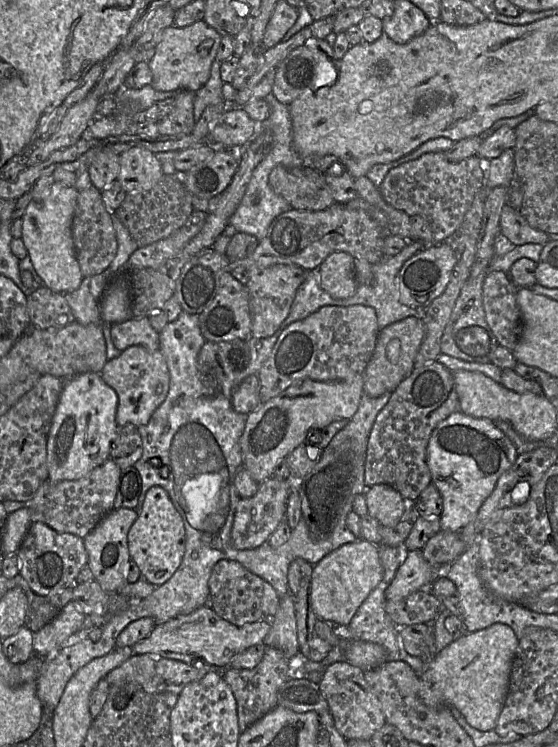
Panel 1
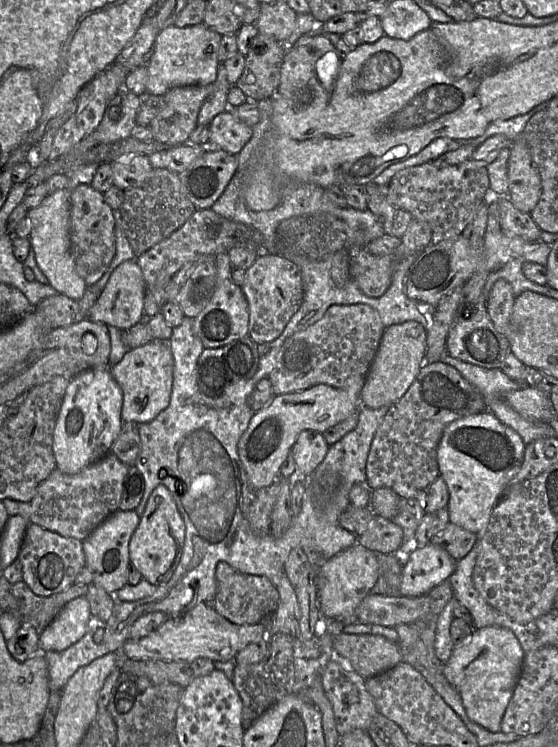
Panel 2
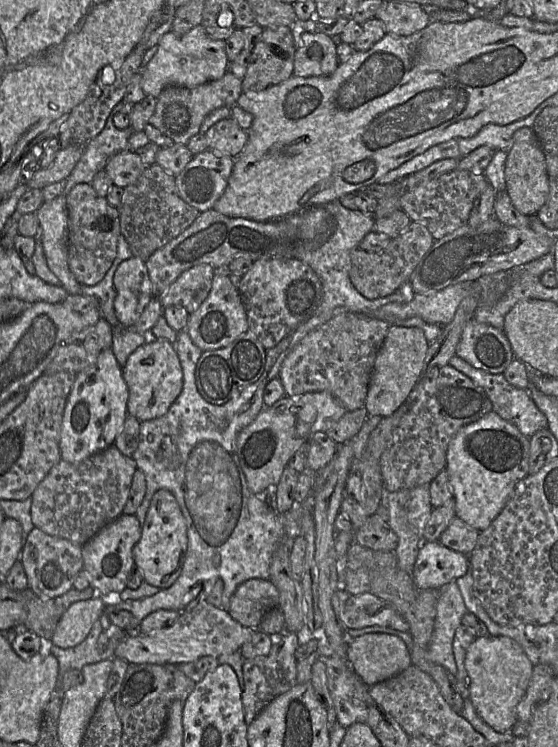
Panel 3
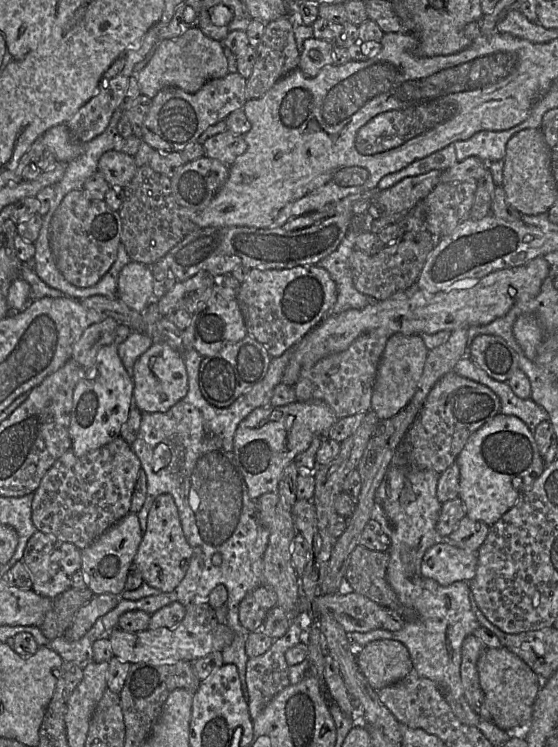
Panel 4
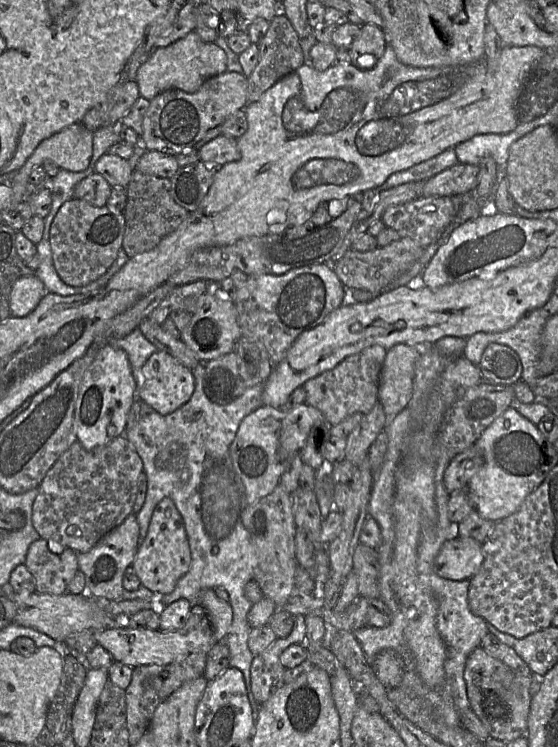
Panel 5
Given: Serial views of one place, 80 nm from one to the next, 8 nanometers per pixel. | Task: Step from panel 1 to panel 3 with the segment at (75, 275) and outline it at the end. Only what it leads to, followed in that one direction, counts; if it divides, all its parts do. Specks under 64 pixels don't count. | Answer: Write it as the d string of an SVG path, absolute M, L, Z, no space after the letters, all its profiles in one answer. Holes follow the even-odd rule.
M61 194L51 201L43 202L35 214L39 221L40 238L49 269L69 295L80 295L82 285L77 282L68 266L66 196Z

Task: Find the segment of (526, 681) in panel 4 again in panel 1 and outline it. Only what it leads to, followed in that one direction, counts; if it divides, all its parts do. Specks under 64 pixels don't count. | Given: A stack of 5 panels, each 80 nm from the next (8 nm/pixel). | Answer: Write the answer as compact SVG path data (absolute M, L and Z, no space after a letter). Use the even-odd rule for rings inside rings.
M494 623L485 629L455 639L425 664L423 672L419 675L420 698L431 707L457 708L469 725L480 731L494 730L509 690L511 668L518 643L513 629L502 623Z

